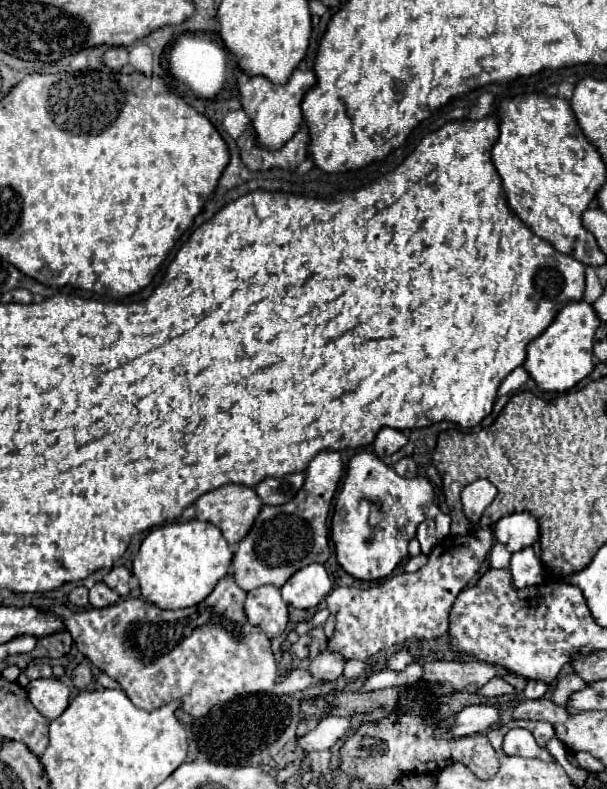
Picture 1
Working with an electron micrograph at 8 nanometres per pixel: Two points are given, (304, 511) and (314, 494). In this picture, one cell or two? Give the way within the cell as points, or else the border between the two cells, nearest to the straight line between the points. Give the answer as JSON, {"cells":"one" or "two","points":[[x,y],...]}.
{"cells":"one","points":[[309,505]]}

